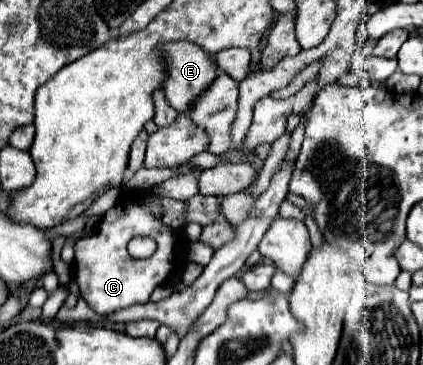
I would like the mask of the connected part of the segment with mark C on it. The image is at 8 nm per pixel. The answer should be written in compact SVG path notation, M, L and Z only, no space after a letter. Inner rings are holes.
M122 201L120 205L108 209L98 231L76 241L74 251L74 281L78 283L84 301L98 315L108 315L138 303L148 303L150 293L170 277L182 259L182 247L172 227L166 227L166 223L152 215L144 201ZM136 235L148 235L158 243L158 249L152 257L132 259L128 255L126 245Z

